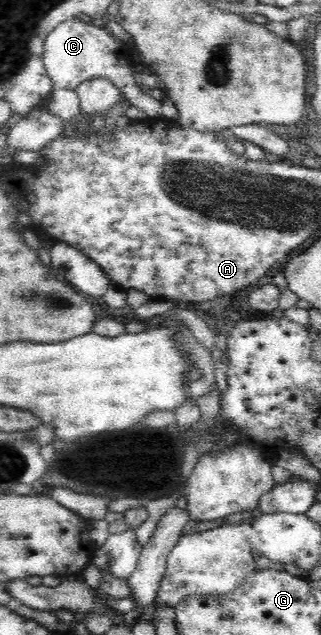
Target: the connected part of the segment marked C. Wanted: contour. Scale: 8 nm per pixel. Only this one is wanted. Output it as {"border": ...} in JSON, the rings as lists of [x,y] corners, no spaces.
{"border":[[[80,19],[69,20],[57,25],[45,37],[43,63],[55,88],[76,90],[83,81],[104,77],[121,90],[127,99],[127,105],[135,105],[141,111],[145,111],[149,118],[162,119],[161,95],[147,94],[135,84],[134,73],[127,61],[128,51],[125,51],[128,48],[125,46],[125,43],[115,38],[105,27],[99,28]]]}

